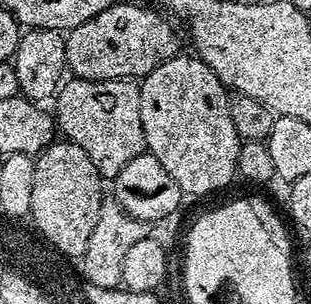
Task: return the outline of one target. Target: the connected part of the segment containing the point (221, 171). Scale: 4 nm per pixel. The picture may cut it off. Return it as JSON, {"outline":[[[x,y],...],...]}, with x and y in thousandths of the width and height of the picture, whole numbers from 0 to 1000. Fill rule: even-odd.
{"outline":[[[566,178],[556,194],[534,194],[527,207],[505,227],[492,227],[476,247],[463,247],[447,273],[447,316],[453,319],[453,411],[466,424],[466,464],[473,467],[473,497],[492,516],[505,516],[505,530],[518,530],[518,543],[531,553],[531,569],[543,569],[543,582],[556,582],[556,595],[569,595],[569,609],[585,622],[592,645],[614,641],[678,641],[688,628],[704,628],[714,615],[730,615],[743,599],[762,589],[762,516],[768,513],[768,474],[775,467],[762,424],[749,424],[749,385],[736,385],[736,322],[733,289],[717,283],[717,270],[685,240],[685,227],[672,227],[672,214],[659,214],[633,188],[611,178]]]}

